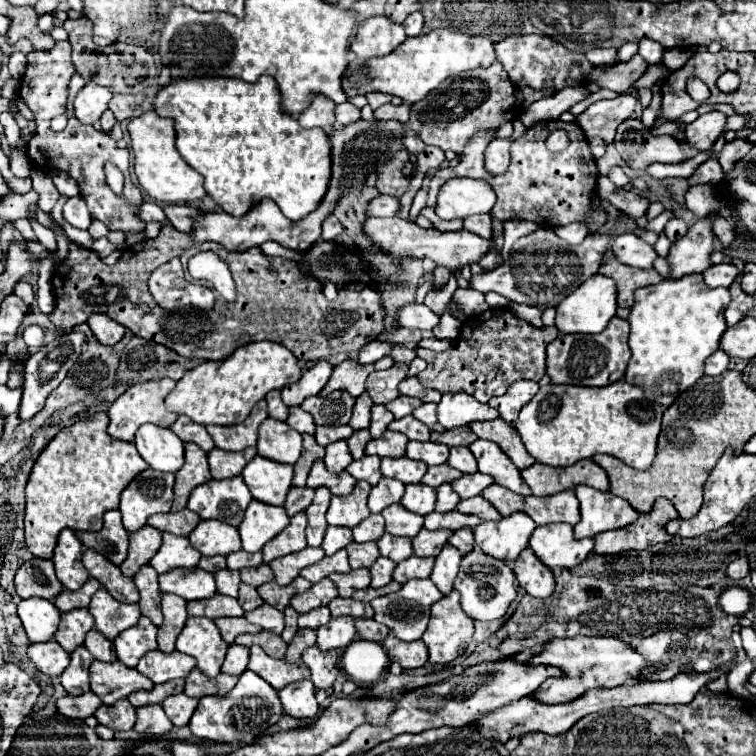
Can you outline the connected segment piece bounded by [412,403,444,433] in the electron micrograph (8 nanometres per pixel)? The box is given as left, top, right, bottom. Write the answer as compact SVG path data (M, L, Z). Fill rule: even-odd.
M422 403L418 409L414 409L412 415L424 425L428 425L432 431L438 431L438 433L444 431L444 427L436 419L436 403Z

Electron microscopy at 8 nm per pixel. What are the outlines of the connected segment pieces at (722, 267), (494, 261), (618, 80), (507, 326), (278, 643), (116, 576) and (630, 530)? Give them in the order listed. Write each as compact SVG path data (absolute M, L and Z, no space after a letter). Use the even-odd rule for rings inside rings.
M718 263L708 267L702 275L708 287L730 287L738 275L738 267L734 263Z
M496 247L490 249L490 253L484 253L482 259L478 261L478 265L484 269L484 271L492 271L494 267L498 267L498 259L500 259L500 253L496 251Z
M634 55L630 61L622 61L608 71L594 69L588 75L588 81L594 81L600 87L612 89L616 93L626 93L634 85L634 81L646 71L646 67L648 67L648 63L640 55Z
M508 307L488 309L478 317L468 317L462 323L458 339L450 349L436 353L430 349L416 349L428 367L418 373L422 385L436 389L440 393L472 393L478 401L486 403L488 399L506 393L510 383L518 379L540 381L546 375L546 345L558 337L554 327L534 327L524 319L518 319Z
M260 631L260 633L244 633L244 635L238 635L236 637L236 643L238 645L244 645L244 647L252 647L252 645L260 645L270 657L276 657L276 659L282 659L284 653L286 653L286 643L282 641L280 635L276 633L270 633L270 631Z
M86 549L82 555L82 563L88 569L88 573L102 583L104 589L110 591L110 595L120 601L120 603L138 603L140 595L138 589L134 587L134 581L124 577L120 567L114 565L112 561L106 561L100 553L94 549Z
M650 513L640 514L634 523L626 525L626 529L612 529L594 537L596 541L594 553L608 555L608 553L620 553L628 549L646 549L650 545L670 541L672 535L666 533L665 526L650 521Z

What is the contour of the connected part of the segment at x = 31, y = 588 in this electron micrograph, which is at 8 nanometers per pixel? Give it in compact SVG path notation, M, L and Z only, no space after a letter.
M38 559L26 561L16 577L14 577L16 593L22 599L28 597L42 597L42 599L54 599L60 591L64 591L62 583L56 579L54 563L50 559Z

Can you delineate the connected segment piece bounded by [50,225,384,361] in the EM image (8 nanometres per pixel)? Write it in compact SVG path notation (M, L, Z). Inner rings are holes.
M164 225L156 239L126 247L124 257L120 257L114 267L104 265L92 249L72 243L66 261L54 267L52 287L56 293L56 307L50 313L50 321L60 329L70 331L74 325L84 323L92 313L106 313L128 327L134 335L162 343L188 359L226 359L240 345L262 339L288 347L302 361L318 361L334 353L348 353L356 357L362 351L362 345L384 329L384 309L374 287L352 283L340 289L336 301L326 301L314 279L302 277L294 263L286 259L270 259L260 251L260 247L252 247L242 253L222 247L222 259L230 265L238 287L236 301L226 301L216 295L216 307L210 315L200 309L168 313L156 305L146 281L156 267L172 257L180 257L182 249L192 243L194 239L190 233ZM262 267L270 267L276 273L274 285L260 279L258 271Z

